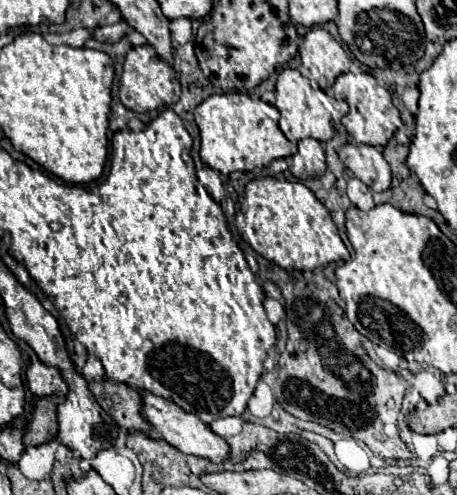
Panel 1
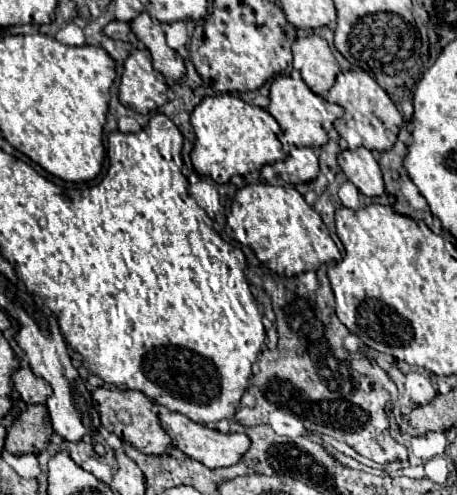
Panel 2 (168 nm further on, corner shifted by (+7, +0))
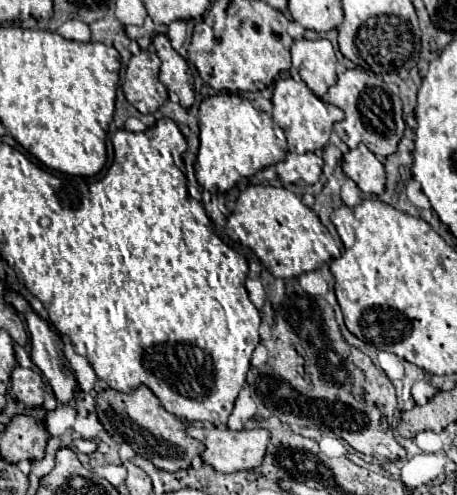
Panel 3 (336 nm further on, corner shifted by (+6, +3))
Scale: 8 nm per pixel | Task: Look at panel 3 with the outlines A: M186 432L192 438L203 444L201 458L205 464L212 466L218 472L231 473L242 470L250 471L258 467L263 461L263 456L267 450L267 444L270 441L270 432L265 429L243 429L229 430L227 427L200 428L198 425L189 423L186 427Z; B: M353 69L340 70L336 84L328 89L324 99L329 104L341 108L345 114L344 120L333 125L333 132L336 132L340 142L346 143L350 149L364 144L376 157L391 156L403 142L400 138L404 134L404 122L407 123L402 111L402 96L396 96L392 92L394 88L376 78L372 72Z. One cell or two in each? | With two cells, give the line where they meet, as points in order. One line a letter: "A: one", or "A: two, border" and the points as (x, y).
A: one
B: one

